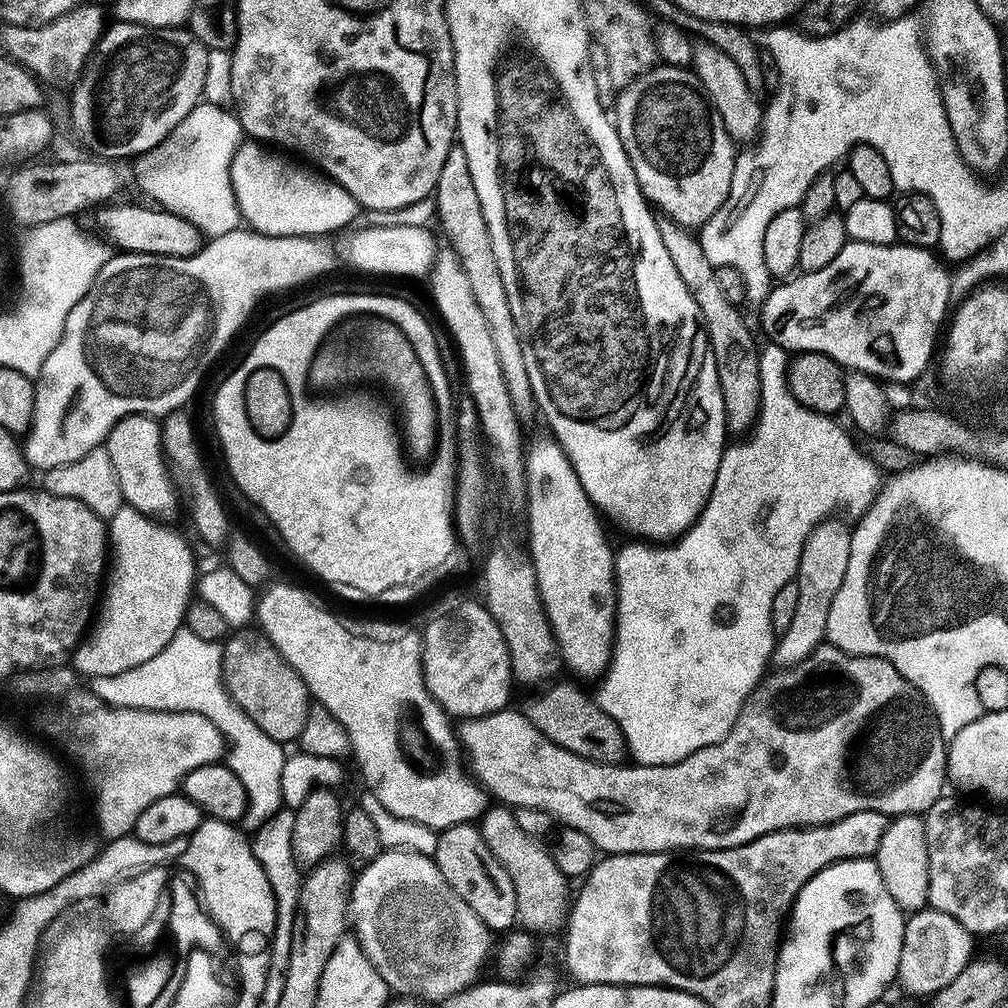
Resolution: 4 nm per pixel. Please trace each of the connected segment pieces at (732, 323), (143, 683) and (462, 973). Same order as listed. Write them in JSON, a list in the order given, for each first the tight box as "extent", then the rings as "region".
[{"extent":[659,218,760,433],"region":[[[664,218],[659,221],[662,242],[674,262],[682,282],[686,282],[686,290],[694,298],[700,311],[700,319],[708,332],[708,346],[714,354],[714,366],[718,370],[718,382],[722,390],[724,403],[724,423],[727,431],[747,433],[756,423],[760,411],[760,350],[756,340],[744,321],[739,307],[730,302],[730,298],[722,292],[715,277],[716,267],[706,258],[706,250],[702,250],[699,239],[689,229],[682,228],[673,220]]]},{"extent":[91,630,286,833],"region":[[[181,630],[176,633],[174,639],[168,643],[158,654],[154,654],[154,658],[150,658],[150,662],[142,662],[142,666],[134,666],[134,670],[126,670],[122,674],[110,674],[109,676],[98,676],[91,681],[91,691],[96,693],[100,700],[105,700],[108,704],[113,704],[116,708],[144,708],[147,712],[197,712],[206,718],[210,718],[210,722],[214,722],[214,726],[220,731],[221,737],[226,741],[226,763],[230,770],[234,770],[234,774],[238,774],[238,778],[242,782],[242,786],[246,786],[246,794],[248,795],[248,811],[244,813],[242,828],[245,833],[255,833],[269,818],[276,812],[281,811],[284,799],[282,798],[282,768],[286,759],[285,745],[279,740],[270,738],[270,734],[266,734],[266,730],[262,730],[253,722],[245,712],[232,701],[232,696],[224,687],[224,665],[222,663],[222,648],[215,640],[207,640],[206,638],[198,638],[198,634],[191,630]]]},{"extent":[350,850,494,1002],"region":[[[385,850],[381,852],[378,858],[374,858],[374,862],[370,862],[363,869],[364,872],[355,877],[352,894],[350,897],[350,920],[356,923],[354,935],[359,940],[362,950],[366,954],[366,958],[370,958],[370,962],[374,966],[374,970],[378,970],[378,974],[382,974],[382,978],[388,983],[389,989],[397,997],[415,998],[417,1001],[432,1000],[439,1002],[450,999],[451,996],[457,995],[462,991],[466,991],[469,987],[476,984],[481,979],[480,971],[484,968],[484,963],[489,963],[490,957],[494,952],[493,933],[482,922],[482,918],[478,918],[478,914],[474,914],[474,910],[470,910],[470,906],[466,906],[466,902],[462,902],[462,898],[458,898],[458,894],[454,894],[454,890],[446,882],[446,878],[442,878],[442,870],[438,870],[435,859],[430,856],[423,856],[417,852],[406,852],[403,850]]]}]

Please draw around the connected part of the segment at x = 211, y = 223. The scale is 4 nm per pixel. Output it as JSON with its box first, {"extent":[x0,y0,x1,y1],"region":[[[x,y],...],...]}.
{"extent":[138,104,242,237],"region":[[[216,104],[203,105],[202,110],[197,107],[190,110],[188,117],[180,123],[179,128],[172,133],[167,141],[172,153],[156,160],[150,160],[141,170],[138,180],[140,188],[149,196],[149,201],[155,202],[163,211],[173,212],[176,216],[183,217],[196,228],[199,228],[205,237],[224,236],[230,230],[241,227],[242,217],[240,208],[236,204],[234,196],[228,196],[228,187],[232,184],[224,184],[224,174],[228,171],[228,165],[232,162],[231,156],[224,156],[228,148],[235,144],[238,148],[241,143],[236,141],[236,119],[231,111],[219,108]]]}

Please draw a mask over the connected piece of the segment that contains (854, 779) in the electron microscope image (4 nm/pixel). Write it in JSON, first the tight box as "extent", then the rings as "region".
{"extent":[458,642,950,854],"region":[[[827,642],[814,649],[806,659],[798,662],[794,667],[782,668],[765,675],[764,679],[756,685],[755,692],[744,703],[743,710],[738,714],[726,738],[722,738],[716,744],[702,746],[702,750],[694,750],[694,754],[673,764],[638,764],[635,762],[599,764],[550,742],[546,734],[542,734],[530,723],[523,711],[512,711],[505,710],[489,716],[468,718],[461,723],[464,724],[461,728],[459,725],[458,739],[462,745],[463,755],[466,757],[467,767],[476,783],[495,799],[497,796],[500,799],[497,801],[501,805],[511,806],[513,809],[530,807],[544,811],[559,823],[561,820],[561,825],[581,831],[604,854],[737,848],[783,828],[813,828],[819,824],[838,822],[846,818],[846,814],[858,814],[858,810],[878,810],[889,818],[923,814],[930,810],[930,806],[934,806],[934,802],[938,802],[940,797],[945,795],[944,780],[946,784],[946,777],[950,772],[946,738],[941,734],[940,725],[936,723],[936,713],[923,693],[890,662],[877,656],[855,656]]]}

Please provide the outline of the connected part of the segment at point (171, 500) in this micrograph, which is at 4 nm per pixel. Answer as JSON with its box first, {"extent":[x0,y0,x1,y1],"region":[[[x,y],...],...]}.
{"extent":[106,416,178,518],"region":[[[124,416],[112,427],[106,441],[114,474],[118,474],[118,486],[124,495],[124,503],[144,516],[168,518],[176,512],[178,489],[168,471],[164,459],[164,447],[160,442],[160,424],[151,416]]]}

